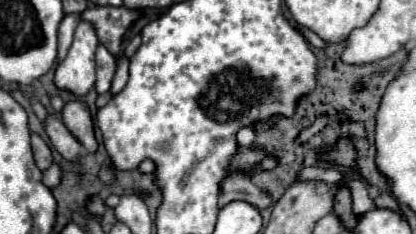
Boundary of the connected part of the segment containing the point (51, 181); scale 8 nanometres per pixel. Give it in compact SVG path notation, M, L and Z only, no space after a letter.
M52 164L46 172L44 172L44 180L42 180L48 188L56 188L62 182L62 168L60 164Z

